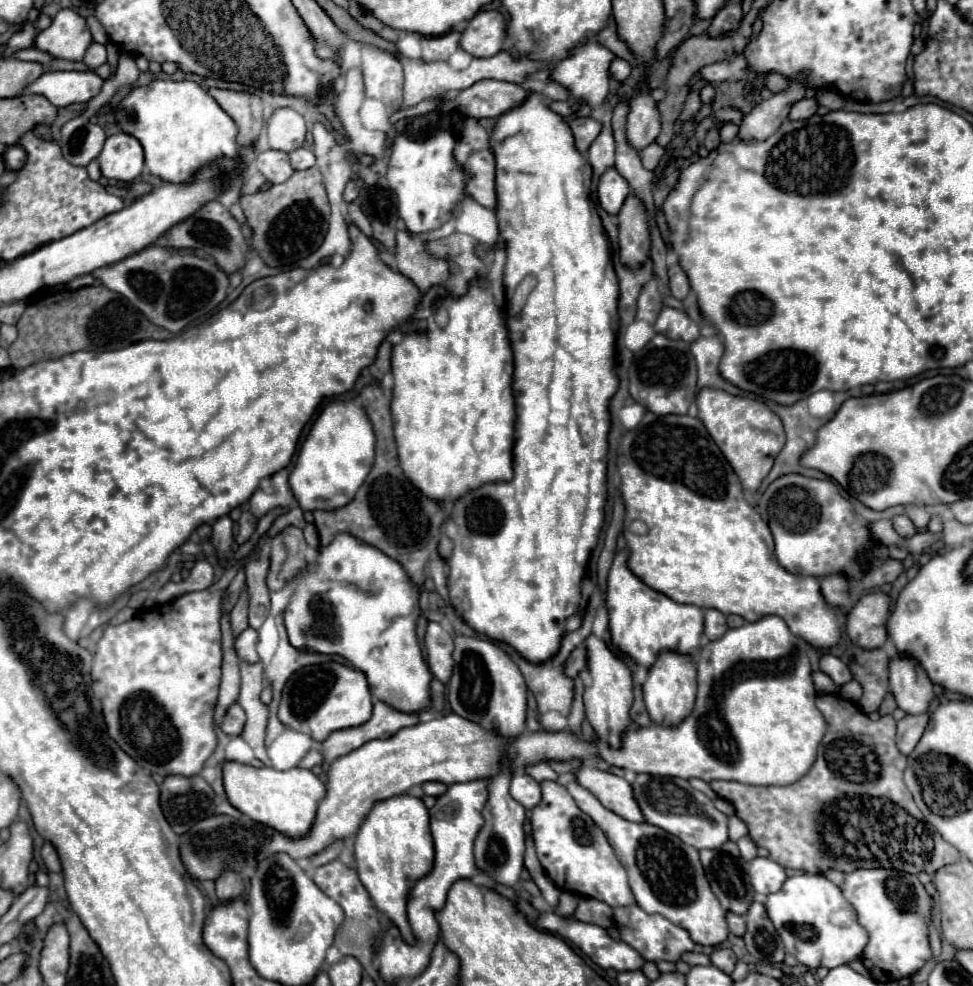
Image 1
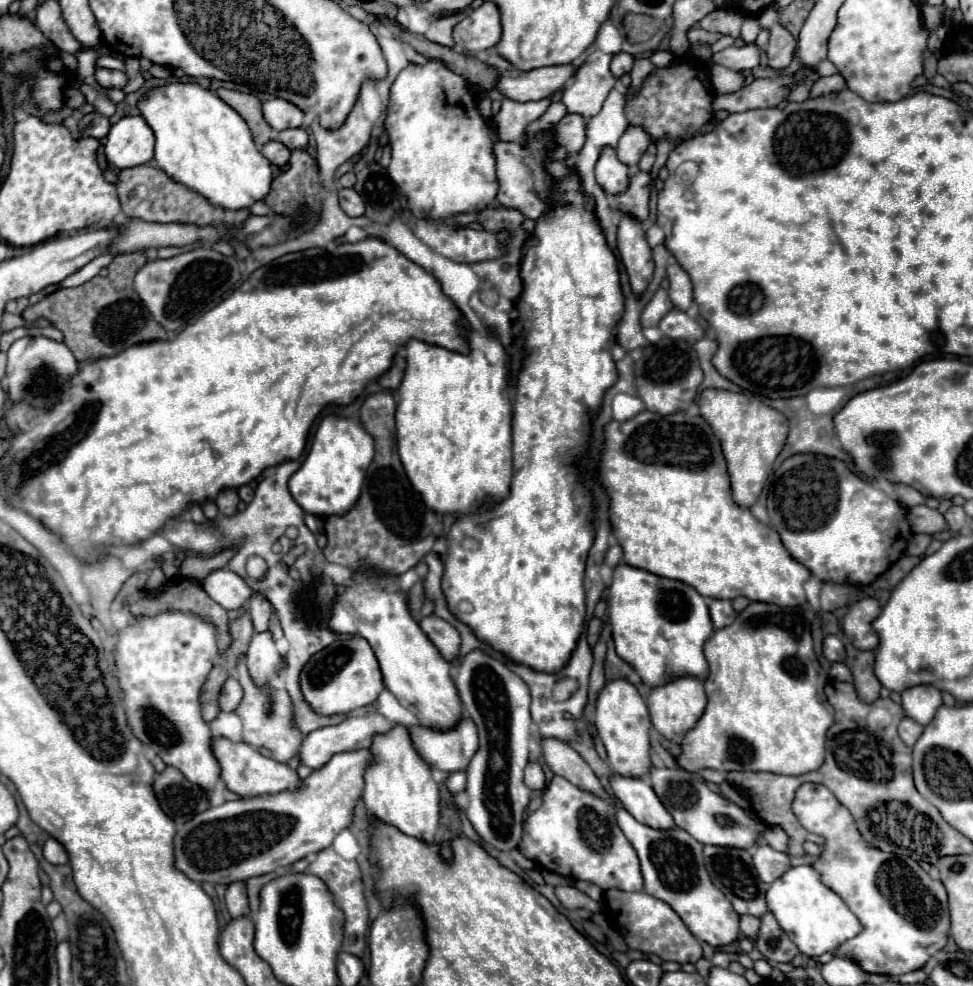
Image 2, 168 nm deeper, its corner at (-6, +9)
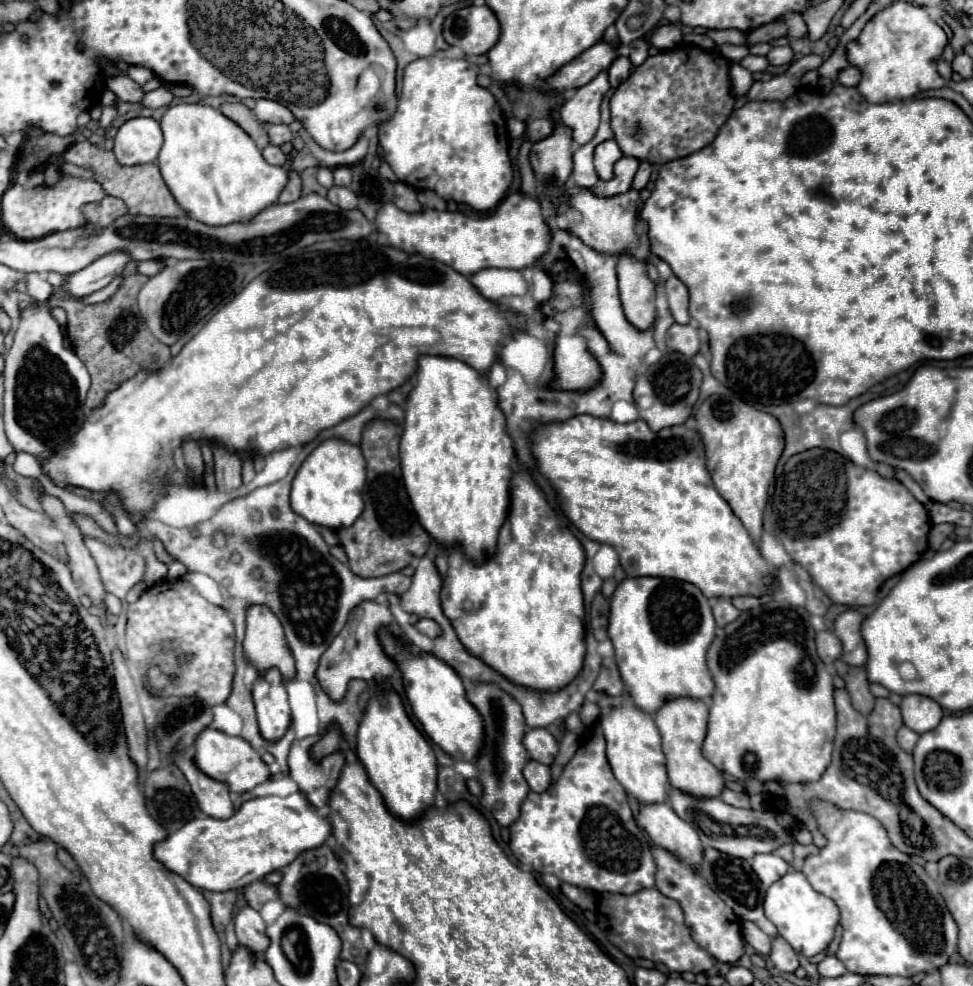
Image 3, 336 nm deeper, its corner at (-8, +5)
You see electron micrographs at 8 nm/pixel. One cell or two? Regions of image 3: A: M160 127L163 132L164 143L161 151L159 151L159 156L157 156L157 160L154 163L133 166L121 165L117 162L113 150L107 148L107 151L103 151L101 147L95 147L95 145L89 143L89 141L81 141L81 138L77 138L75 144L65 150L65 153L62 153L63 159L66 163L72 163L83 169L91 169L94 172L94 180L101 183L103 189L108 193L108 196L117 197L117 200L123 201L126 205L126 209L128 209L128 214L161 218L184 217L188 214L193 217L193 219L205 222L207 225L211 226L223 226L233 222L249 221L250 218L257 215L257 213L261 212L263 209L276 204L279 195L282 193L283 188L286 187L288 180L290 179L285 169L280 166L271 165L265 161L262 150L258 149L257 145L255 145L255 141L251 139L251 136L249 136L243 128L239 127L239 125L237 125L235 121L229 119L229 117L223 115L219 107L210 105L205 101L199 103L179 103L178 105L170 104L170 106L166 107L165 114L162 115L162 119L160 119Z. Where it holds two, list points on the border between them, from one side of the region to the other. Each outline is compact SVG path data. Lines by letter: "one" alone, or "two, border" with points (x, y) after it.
A: two, border (156, 162), (155, 164), (166, 187), (176, 200), (176, 203), (186, 213)

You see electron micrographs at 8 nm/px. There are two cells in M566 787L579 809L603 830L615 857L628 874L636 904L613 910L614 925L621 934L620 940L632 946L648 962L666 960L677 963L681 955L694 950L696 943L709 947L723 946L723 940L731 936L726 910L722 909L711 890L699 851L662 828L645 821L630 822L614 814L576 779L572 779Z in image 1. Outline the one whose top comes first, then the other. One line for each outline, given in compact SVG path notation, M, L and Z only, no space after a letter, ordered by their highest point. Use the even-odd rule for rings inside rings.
M572 779L566 787L579 809L588 814L603 830L607 841L613 847L615 857L628 874L636 904L647 914L661 914L673 924L685 928L697 944L723 946L723 940L731 936L726 922L726 910L722 909L717 896L711 890L700 862L699 851L662 828L645 821L630 822L614 814L577 783L576 779Z
M639 905L623 906L614 908L614 925L619 930L620 940L626 942L626 945L632 946L637 950L645 961L656 962L666 960L667 962L677 963L681 955L692 952L695 946L694 940L689 932L677 924L667 920L661 914L647 914Z

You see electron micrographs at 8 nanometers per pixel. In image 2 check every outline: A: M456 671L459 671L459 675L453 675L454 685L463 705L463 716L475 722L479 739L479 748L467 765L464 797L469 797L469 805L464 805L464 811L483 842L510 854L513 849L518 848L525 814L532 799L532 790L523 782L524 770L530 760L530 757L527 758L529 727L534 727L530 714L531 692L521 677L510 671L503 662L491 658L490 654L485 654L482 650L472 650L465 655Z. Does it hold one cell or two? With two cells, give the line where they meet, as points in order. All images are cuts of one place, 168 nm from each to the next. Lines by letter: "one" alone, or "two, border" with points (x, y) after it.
A: one

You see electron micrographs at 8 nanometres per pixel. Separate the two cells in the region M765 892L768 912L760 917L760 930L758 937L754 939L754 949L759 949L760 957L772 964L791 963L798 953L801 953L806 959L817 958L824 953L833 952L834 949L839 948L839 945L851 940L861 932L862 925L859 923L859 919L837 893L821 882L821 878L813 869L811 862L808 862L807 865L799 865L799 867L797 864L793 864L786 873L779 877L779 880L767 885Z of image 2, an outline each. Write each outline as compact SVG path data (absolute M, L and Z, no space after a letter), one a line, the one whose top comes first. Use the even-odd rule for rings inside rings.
M811 862L799 867L793 864L779 880L767 885L765 892L768 912L773 914L781 929L806 959L833 952L861 932L859 919L837 893L821 882Z
M770 912L760 917L760 930L754 944L754 949L761 951L760 957L775 965L791 963L800 953Z

